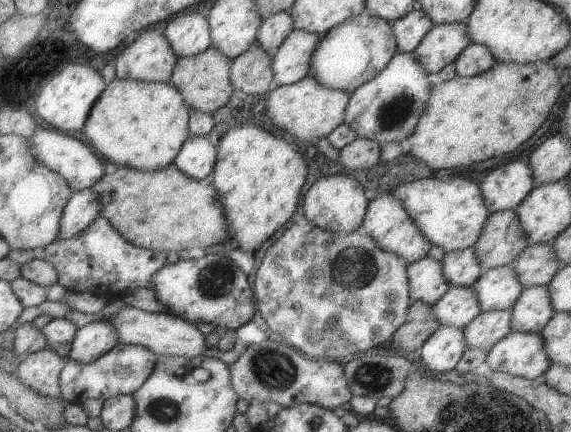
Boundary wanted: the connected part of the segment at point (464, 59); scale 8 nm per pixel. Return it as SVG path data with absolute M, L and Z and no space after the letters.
M473 42L459 54L454 64L458 77L473 77L487 72L496 62L487 46Z

